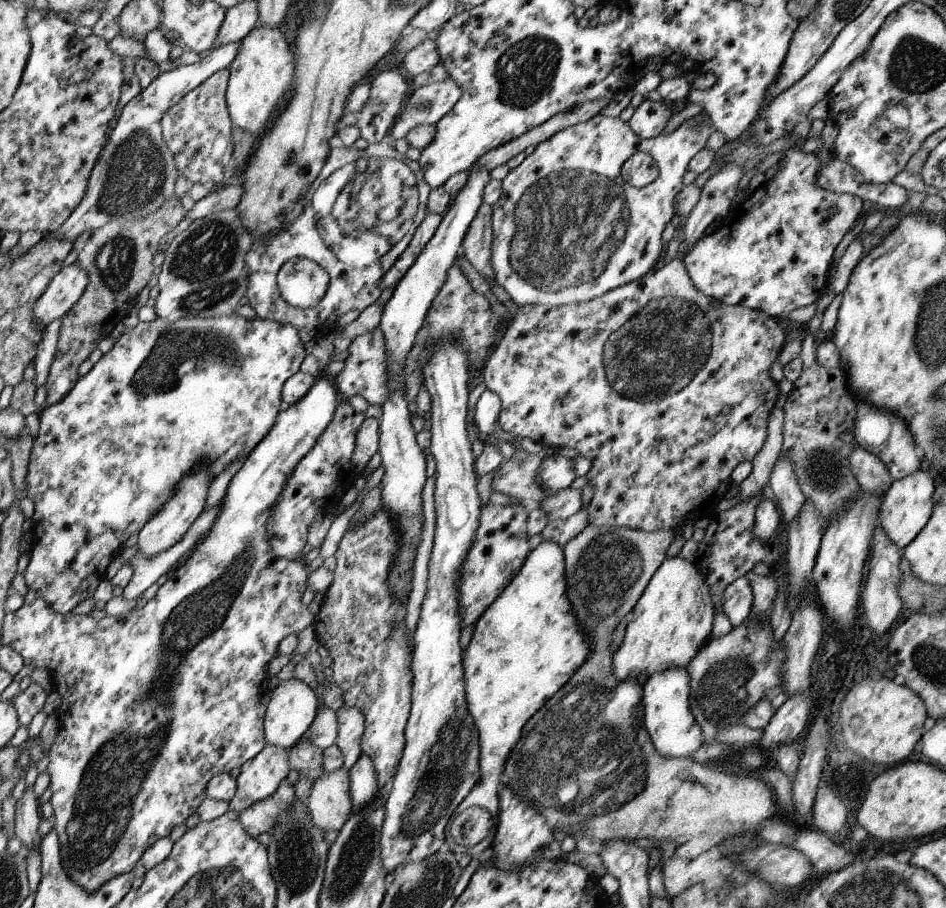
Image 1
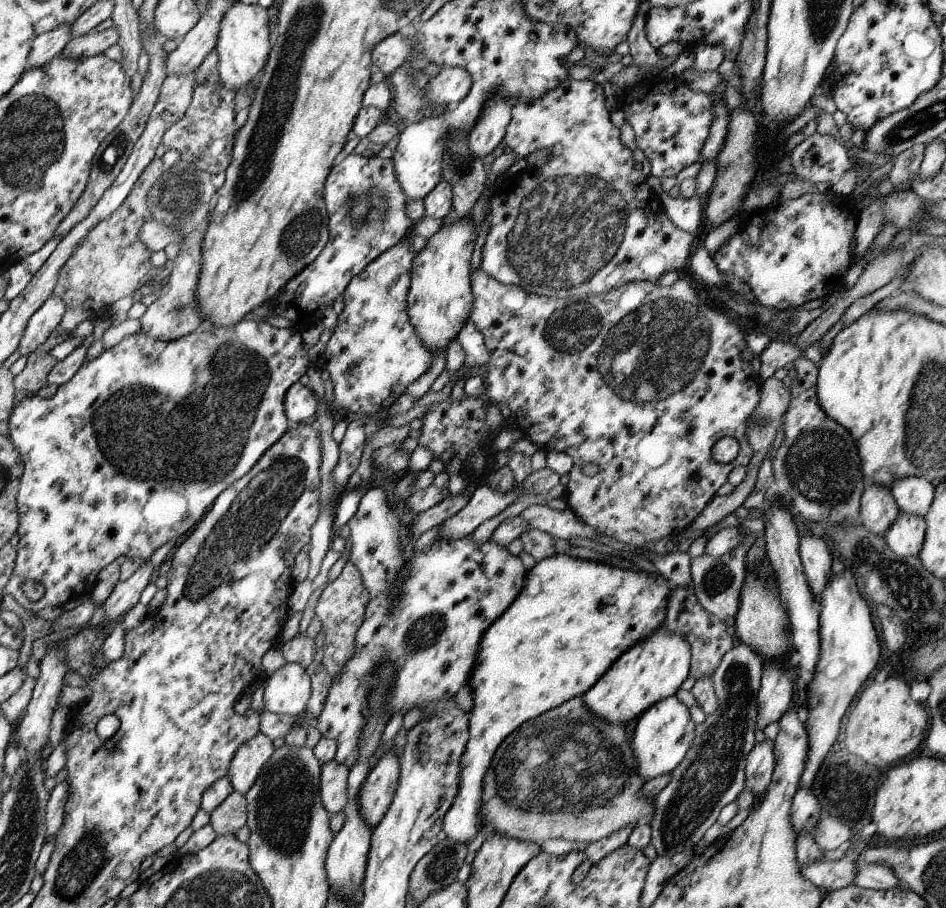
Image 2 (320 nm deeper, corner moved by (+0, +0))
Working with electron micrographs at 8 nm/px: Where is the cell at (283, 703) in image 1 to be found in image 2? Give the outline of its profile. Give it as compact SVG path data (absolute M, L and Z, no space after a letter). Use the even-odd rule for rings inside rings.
M286 663L271 676L265 677L263 688L263 708L274 714L296 716L302 715L312 696L312 679L301 664Z

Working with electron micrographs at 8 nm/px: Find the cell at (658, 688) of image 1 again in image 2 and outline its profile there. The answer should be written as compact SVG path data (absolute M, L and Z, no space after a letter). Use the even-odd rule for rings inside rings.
M676 695L654 703L636 720L631 741L633 754L630 762L636 774L645 781L669 775L686 756L697 725L691 719L689 708Z

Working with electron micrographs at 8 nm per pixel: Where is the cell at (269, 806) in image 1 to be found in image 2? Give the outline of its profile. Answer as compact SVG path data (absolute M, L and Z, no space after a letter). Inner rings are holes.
M232 791L230 796L220 803L210 815L210 824L218 836L235 834L247 824L247 800L238 791Z

